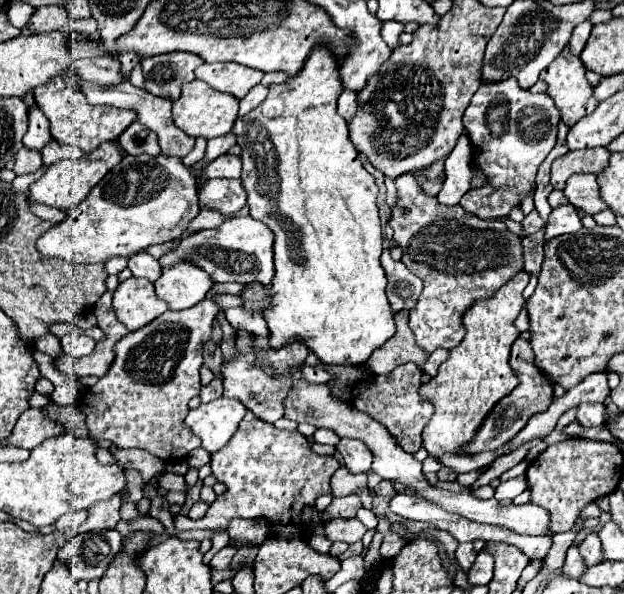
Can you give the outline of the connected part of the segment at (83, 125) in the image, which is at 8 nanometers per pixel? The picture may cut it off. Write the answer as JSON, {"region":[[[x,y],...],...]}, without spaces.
{"region":[[[56,76],[52,82],[38,86],[38,90],[34,90],[34,100],[50,120],[52,138],[62,144],[78,146],[84,152],[96,150],[106,140],[118,140],[118,136],[136,120],[132,110],[122,110],[116,106],[90,106],[82,94],[82,88],[74,86],[74,82],[66,76]]]}

